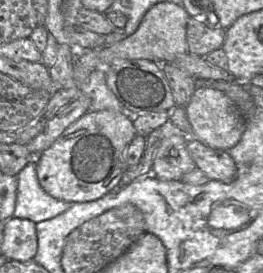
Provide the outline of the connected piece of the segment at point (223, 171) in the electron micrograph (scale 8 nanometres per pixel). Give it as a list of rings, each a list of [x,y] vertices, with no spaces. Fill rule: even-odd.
[[[189,140],[187,149],[196,165],[210,180],[232,182],[237,167],[227,151],[212,149],[198,140]]]

